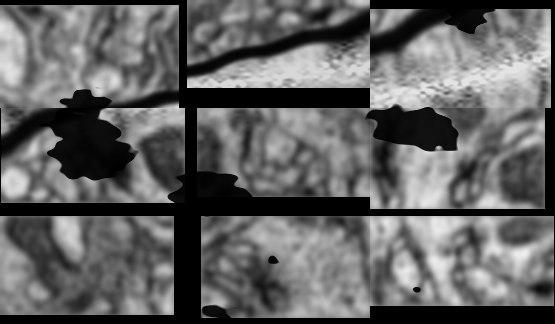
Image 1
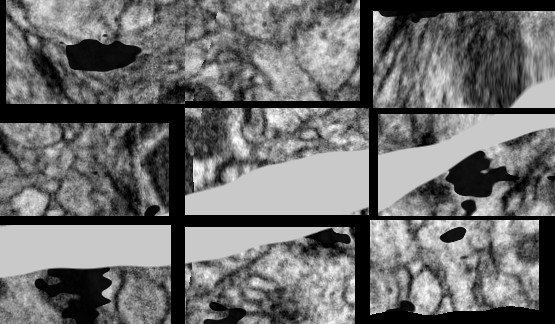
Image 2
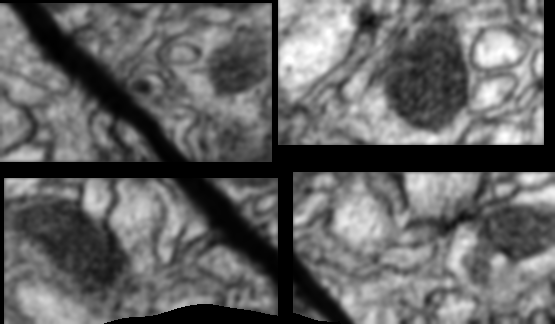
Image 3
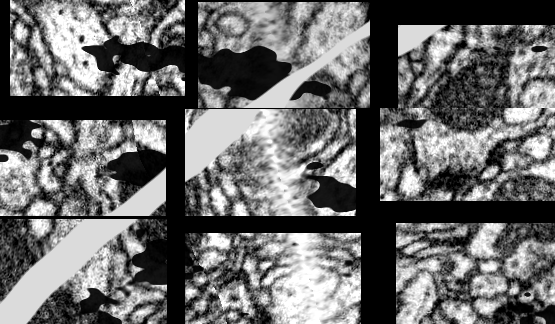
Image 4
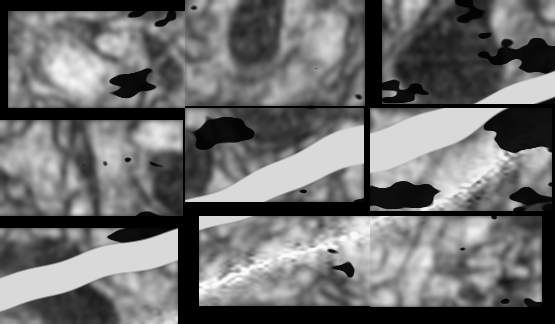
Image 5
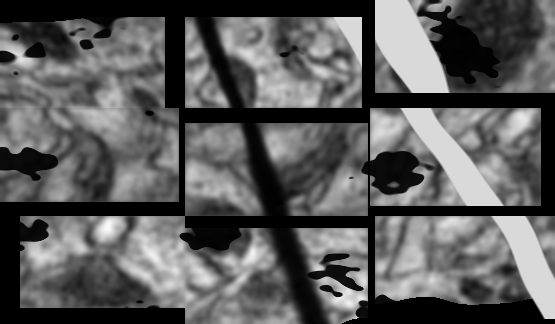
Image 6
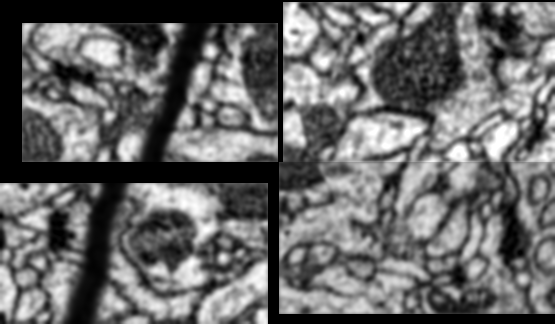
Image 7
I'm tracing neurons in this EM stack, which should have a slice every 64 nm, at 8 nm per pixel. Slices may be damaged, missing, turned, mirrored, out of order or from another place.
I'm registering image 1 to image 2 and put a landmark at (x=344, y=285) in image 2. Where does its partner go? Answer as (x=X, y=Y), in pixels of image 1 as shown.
(x=336, y=262)

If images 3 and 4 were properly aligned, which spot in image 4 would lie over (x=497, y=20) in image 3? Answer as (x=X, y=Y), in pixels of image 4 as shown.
(x=544, y=70)

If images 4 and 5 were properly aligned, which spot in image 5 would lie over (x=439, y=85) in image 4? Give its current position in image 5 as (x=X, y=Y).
(x=416, y=38)

